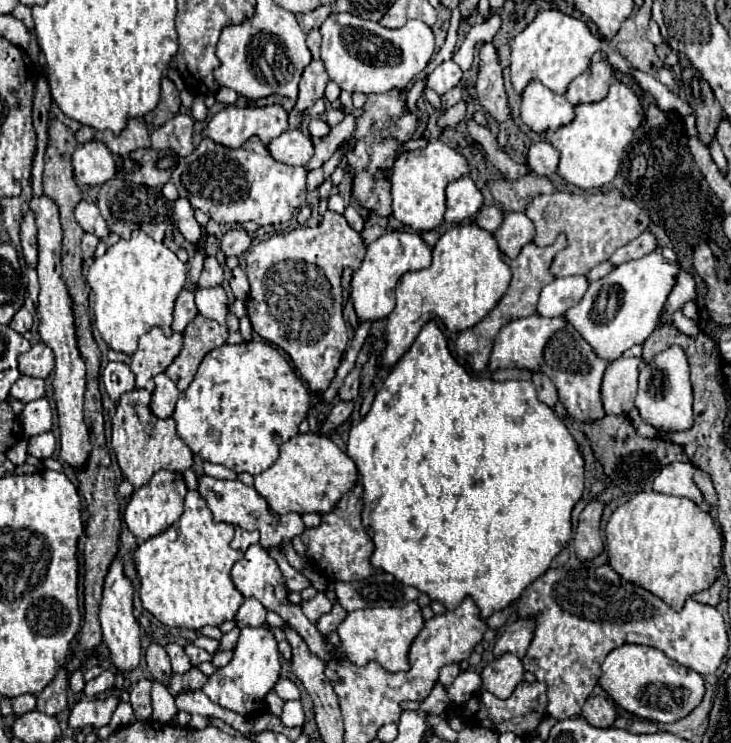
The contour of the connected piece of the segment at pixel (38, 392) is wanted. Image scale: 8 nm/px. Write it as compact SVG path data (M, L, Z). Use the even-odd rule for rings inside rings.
M20 376L10 388L10 396L24 404L32 402L36 398L42 398L44 396L44 380L32 378L32 376Z

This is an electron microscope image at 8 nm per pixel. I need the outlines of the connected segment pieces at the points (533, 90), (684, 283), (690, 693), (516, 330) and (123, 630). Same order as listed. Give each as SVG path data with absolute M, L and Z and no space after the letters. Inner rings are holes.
M530 80L522 92L522 120L534 132L556 130L574 120L574 106L562 94L554 94L538 80Z
M680 270L678 278L676 278L676 286L674 286L674 290L668 296L668 304L666 304L666 310L664 310L660 320L662 322L670 322L672 320L672 312L680 310L688 300L694 300L694 298L696 298L694 278L688 272Z
M624 644L606 656L602 664L600 686L626 712L662 724L672 724L688 716L700 704L706 690L704 678L698 672L678 664L658 648L638 644ZM654 688L656 692L652 692ZM640 694L642 698L638 698ZM644 698L648 700L644 702Z
M532 314L508 322L498 332L488 368L492 372L502 368L526 368L532 372L542 372L556 384L560 402L564 404L572 420L598 422L606 416L600 396L600 384L608 364L610 362L600 358L564 318L544 318L540 314Z
M118 554L112 560L106 580L104 580L104 596L100 602L100 622L102 622L104 644L110 650L110 658L116 664L116 668L122 672L136 668L140 662L140 624L136 622L136 618L132 614L132 594L134 594L134 586L126 578L124 566L122 566L122 556Z

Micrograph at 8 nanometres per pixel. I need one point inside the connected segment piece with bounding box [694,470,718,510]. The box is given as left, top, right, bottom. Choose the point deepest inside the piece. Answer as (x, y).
(703, 481)

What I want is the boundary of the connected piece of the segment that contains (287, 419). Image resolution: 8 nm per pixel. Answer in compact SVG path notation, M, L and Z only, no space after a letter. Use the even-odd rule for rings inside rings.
M242 342L236 346L224 344L206 354L194 380L180 394L172 418L176 420L176 434L202 460L222 464L238 474L248 472L256 476L276 462L280 444L298 434L298 424L306 418L310 406L312 400L306 384L274 346L266 342Z

